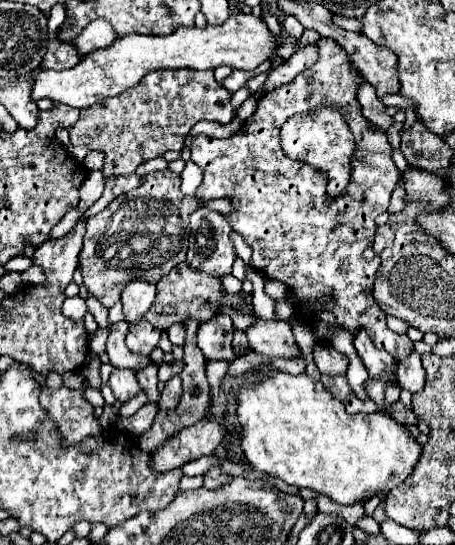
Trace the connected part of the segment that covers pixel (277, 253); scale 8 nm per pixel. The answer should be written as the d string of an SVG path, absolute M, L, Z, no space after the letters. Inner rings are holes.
M322 38L318 44L320 60L312 68L300 72L292 82L262 94L256 112L234 136L228 139L192 138L192 162L204 172L196 198L200 204L206 204L212 198L230 198L236 208L226 218L230 220L232 230L240 232L246 244L250 244L252 266L292 288L302 302L310 298L318 300L322 308L316 312L320 320L316 340L326 338L328 324L344 326L352 334L364 326L378 348L384 348L396 360L402 360L414 350L412 340L406 334L392 332L386 326L386 314L372 296L366 296L366 290L374 286L374 276L380 266L380 258L372 252L376 232L374 218L388 210L388 200L400 172L392 160L392 148L386 134L378 132L378 128L362 116L358 98L354 96L362 76L354 68L350 56L346 56L346 50L336 40ZM322 102L340 104L346 110L348 126L356 136L348 194L334 202L326 195L326 174L286 158L280 150L278 136L288 116L308 112Z

